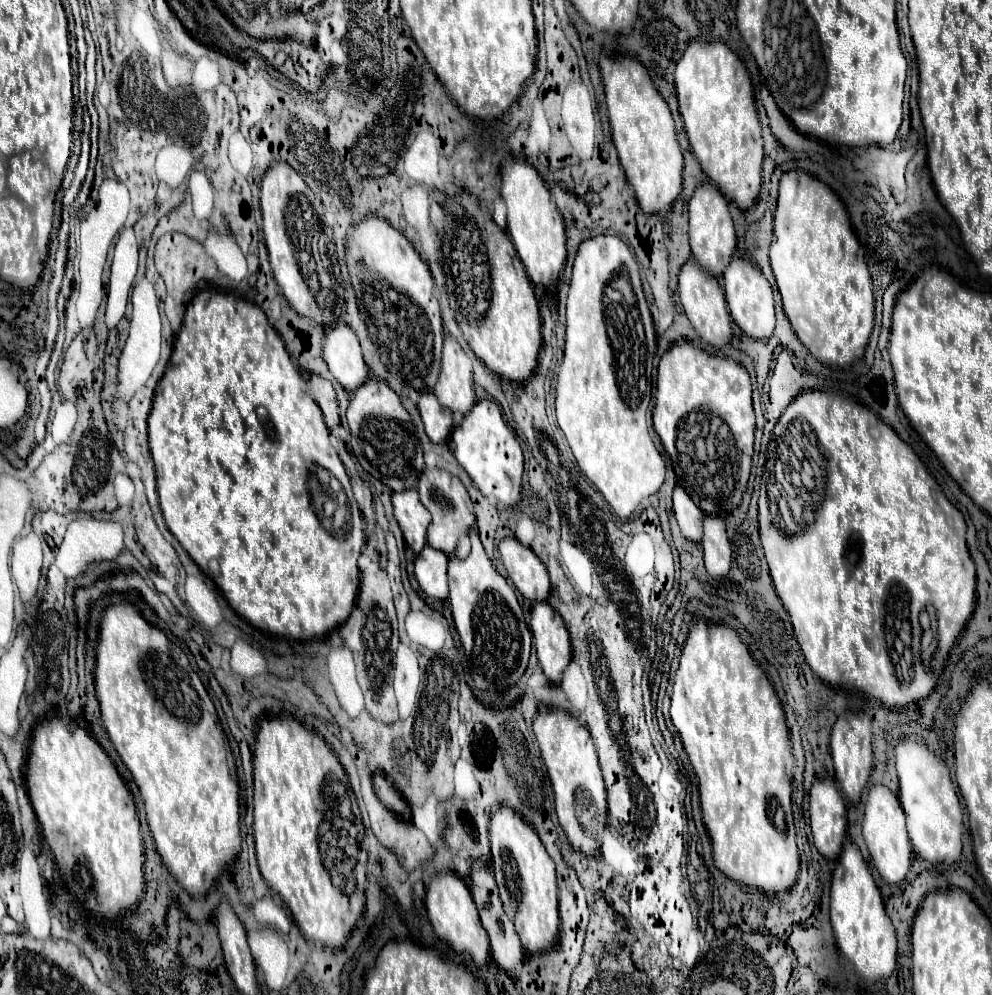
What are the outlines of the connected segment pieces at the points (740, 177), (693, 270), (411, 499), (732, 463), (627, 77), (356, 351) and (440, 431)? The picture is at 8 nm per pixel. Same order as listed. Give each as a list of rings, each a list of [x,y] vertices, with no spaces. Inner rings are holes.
[[[695,41],[687,47],[687,51],[683,53],[683,59],[677,63],[675,87],[677,87],[679,111],[685,123],[689,145],[703,173],[709,177],[709,181],[715,187],[725,191],[725,197],[731,203],[735,203],[741,211],[751,209],[751,205],[757,201],[757,195],[761,191],[763,135],[761,135],[761,123],[759,123],[757,109],[755,109],[751,79],[749,79],[745,65],[739,61],[739,57],[729,47],[725,47],[719,41],[717,43]]]
[[[691,259],[683,265],[681,273],[679,273],[679,297],[681,297],[681,305],[685,309],[687,319],[691,321],[695,333],[711,347],[721,349],[723,345],[727,345],[731,341],[731,315],[727,311],[727,303],[725,303],[725,295],[723,289],[719,287],[719,281],[711,275],[707,275],[703,269],[699,269],[699,265]]]
[[[415,489],[393,493],[393,507],[405,543],[413,549],[415,555],[419,555],[427,543],[427,527],[431,523],[431,513],[421,505]]]
[[[689,341],[675,343],[661,357],[659,363],[653,429],[659,435],[667,455],[671,457],[673,471],[677,475],[677,485],[681,485],[687,491],[687,495],[691,495],[695,505],[705,515],[727,517],[735,507],[739,507],[751,471],[753,433],[755,433],[751,379],[749,373],[739,363],[735,363],[733,359],[707,355]]]
[[[601,55],[601,77],[605,83],[611,137],[627,181],[635,189],[637,203],[643,213],[665,217],[681,193],[683,173],[683,155],[675,139],[675,123],[669,107],[651,83],[647,69],[633,57],[611,59]]]
[[[345,323],[327,329],[323,353],[329,371],[347,393],[355,391],[355,387],[361,387],[369,379],[369,367],[363,363],[357,335]]]
[[[425,393],[419,399],[419,413],[431,443],[445,443],[453,429],[453,413],[437,401],[433,393]]]

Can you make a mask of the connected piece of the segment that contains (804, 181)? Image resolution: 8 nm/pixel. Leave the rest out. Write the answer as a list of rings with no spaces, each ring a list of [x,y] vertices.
[[[789,171],[781,177],[769,261],[783,299],[785,315],[809,353],[823,365],[847,365],[853,359],[861,359],[875,317],[875,299],[865,253],[851,229],[849,215],[839,197],[825,183],[803,171]]]

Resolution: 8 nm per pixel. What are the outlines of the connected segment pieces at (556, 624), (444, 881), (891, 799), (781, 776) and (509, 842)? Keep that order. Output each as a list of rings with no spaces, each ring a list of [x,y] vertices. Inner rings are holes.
[[[535,603],[531,611],[531,633],[535,639],[537,661],[545,677],[559,685],[561,677],[573,657],[569,631],[561,615],[549,603]]]
[[[439,873],[439,875],[435,875],[431,885],[427,887],[425,905],[427,905],[429,921],[433,925],[435,935],[441,941],[445,941],[457,955],[459,953],[469,953],[473,963],[479,969],[483,969],[487,965],[487,959],[491,957],[489,939],[487,939],[487,931],[483,931],[477,907],[475,907],[473,899],[471,899],[471,893],[469,893],[467,885],[463,883],[463,879],[459,879],[453,873]]]
[[[875,785],[869,789],[867,803],[865,803],[865,819],[863,819],[863,837],[865,837],[871,861],[875,869],[879,871],[881,879],[889,885],[899,885],[907,877],[909,865],[913,861],[913,847],[907,837],[901,803],[885,785]]]
[[[703,619],[695,621],[681,651],[669,713],[699,781],[701,815],[711,837],[715,867],[749,891],[753,889],[763,895],[789,891],[799,875],[799,851],[791,811],[795,759],[791,755],[789,729],[779,697],[763,669],[759,669],[749,655],[749,649],[741,643],[737,631],[715,623],[705,625]],[[769,801],[779,803],[783,809],[781,819],[775,819],[775,813],[769,813]]]
[[[509,807],[495,809],[491,817],[489,839],[493,855],[493,875],[499,887],[499,897],[521,939],[521,947],[527,951],[527,955],[539,955],[539,951],[549,951],[551,947],[555,947],[559,937],[557,881],[551,857],[547,855],[535,829]]]

